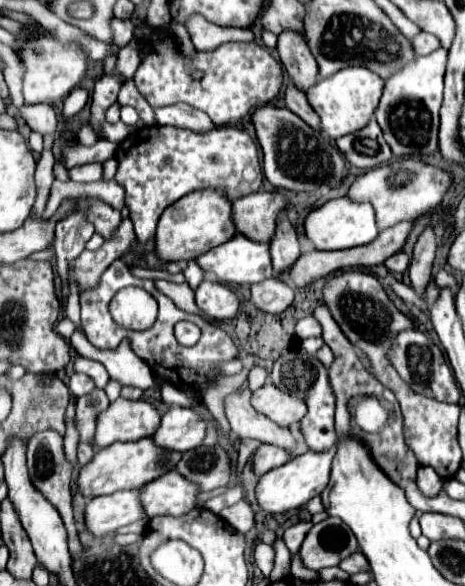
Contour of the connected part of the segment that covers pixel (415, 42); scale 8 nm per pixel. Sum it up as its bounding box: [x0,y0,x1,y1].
[411,32,439,56]

